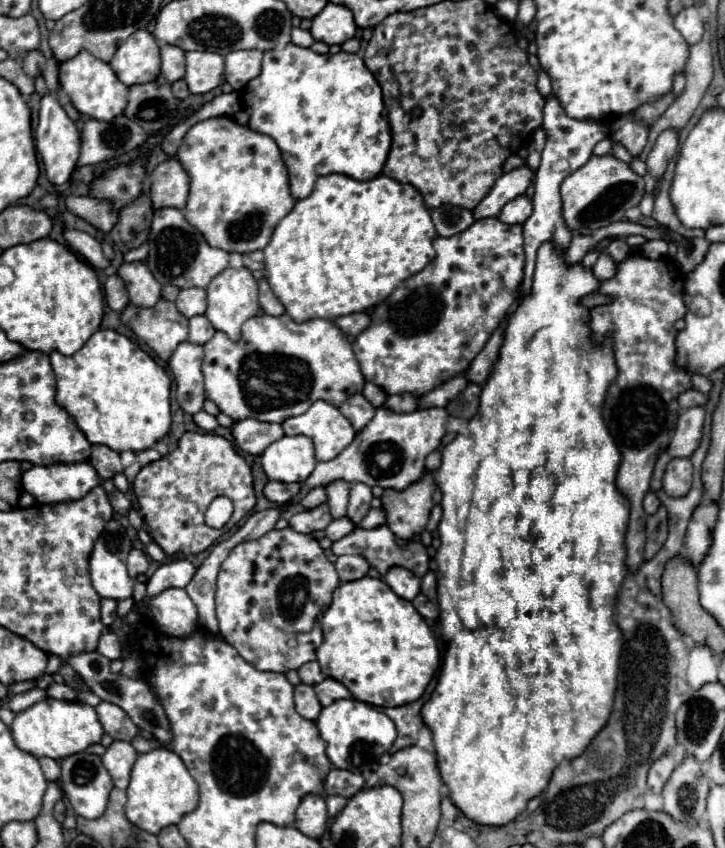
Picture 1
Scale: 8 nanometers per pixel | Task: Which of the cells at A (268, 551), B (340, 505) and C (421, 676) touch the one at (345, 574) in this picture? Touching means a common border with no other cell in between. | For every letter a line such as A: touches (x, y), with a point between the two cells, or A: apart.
A: touches (336, 571)
B: apart
C: touches (354, 579)

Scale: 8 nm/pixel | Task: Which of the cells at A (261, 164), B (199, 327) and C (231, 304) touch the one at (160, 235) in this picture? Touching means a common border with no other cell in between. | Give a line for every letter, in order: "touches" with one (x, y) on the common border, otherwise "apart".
A: touches (202, 235)
B: apart
C: touches (215, 276)

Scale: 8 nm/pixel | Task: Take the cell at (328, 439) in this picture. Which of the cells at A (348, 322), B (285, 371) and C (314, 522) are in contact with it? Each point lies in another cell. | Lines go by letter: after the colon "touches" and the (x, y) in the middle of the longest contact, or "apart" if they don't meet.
A: apart
B: touches (309, 407)
C: apart

